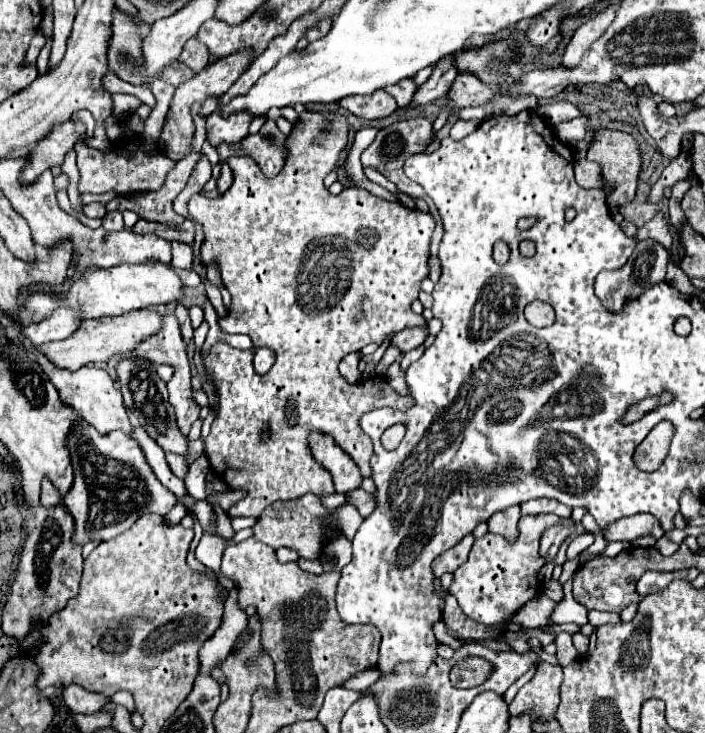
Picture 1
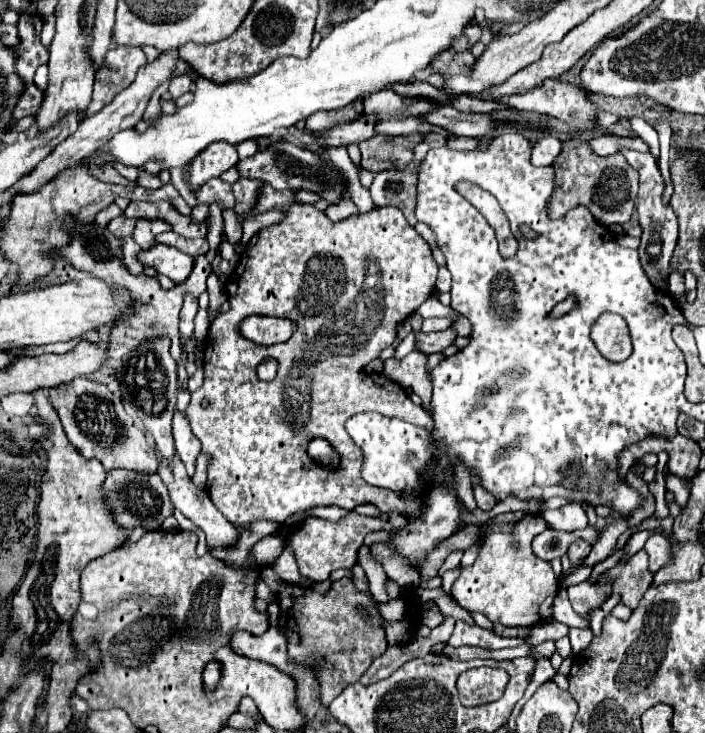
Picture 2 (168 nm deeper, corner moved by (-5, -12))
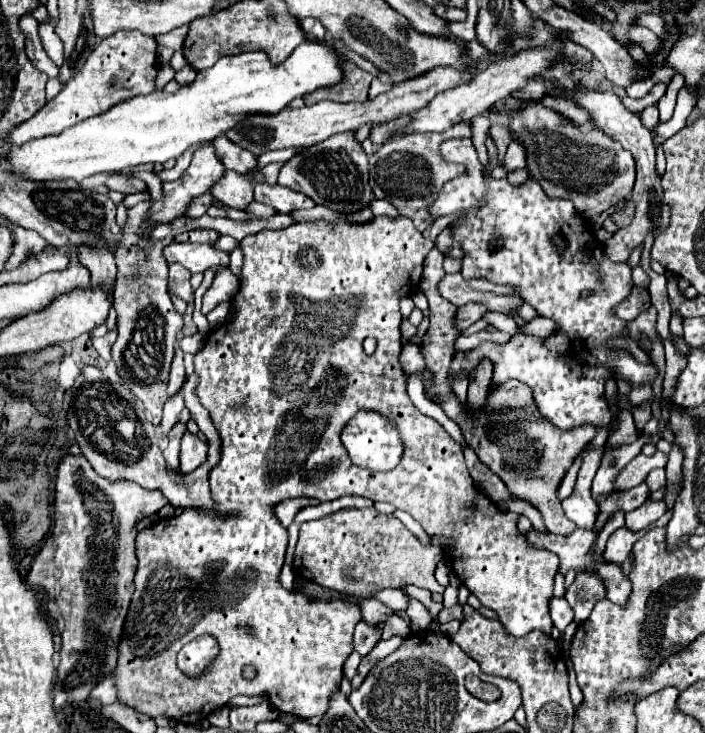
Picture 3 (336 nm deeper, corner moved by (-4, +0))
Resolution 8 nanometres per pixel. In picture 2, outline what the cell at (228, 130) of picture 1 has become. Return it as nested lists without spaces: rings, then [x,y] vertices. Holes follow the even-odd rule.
[[[226,142],[210,144],[190,164],[190,180],[188,180],[190,192],[196,194],[202,188],[202,184],[206,184],[210,178],[218,178],[222,172],[226,172],[236,164],[238,164],[238,154],[234,144]]]

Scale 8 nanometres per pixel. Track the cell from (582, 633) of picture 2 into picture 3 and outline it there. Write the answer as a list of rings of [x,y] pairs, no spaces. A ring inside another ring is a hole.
[[[553,598],[551,600],[551,618],[555,622],[555,626],[559,628],[560,634],[563,637],[563,630],[569,622],[573,622],[573,610],[569,608],[569,604],[563,598]]]

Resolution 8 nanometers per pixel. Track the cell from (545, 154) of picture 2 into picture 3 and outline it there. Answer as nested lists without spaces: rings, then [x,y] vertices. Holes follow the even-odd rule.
[[[515,140],[509,148],[507,148],[507,154],[505,154],[505,162],[503,166],[507,170],[515,170],[515,168],[525,168],[525,158],[527,158],[527,150],[523,146],[521,140]]]

